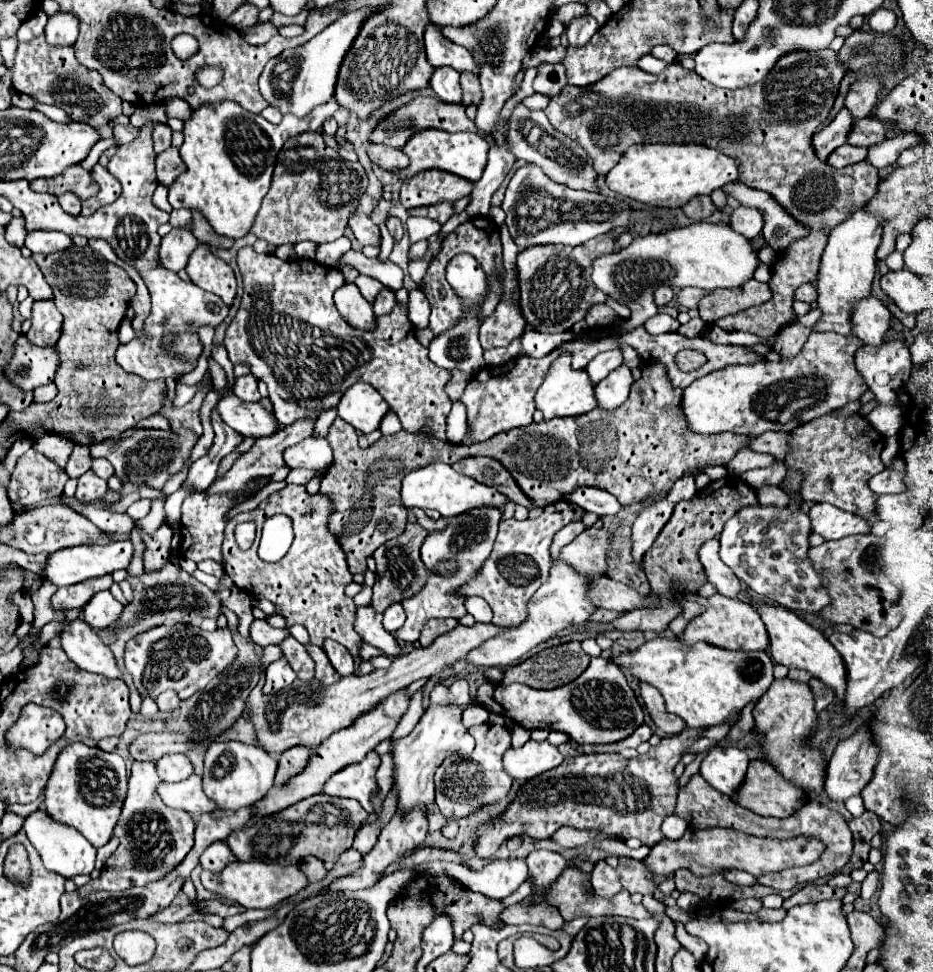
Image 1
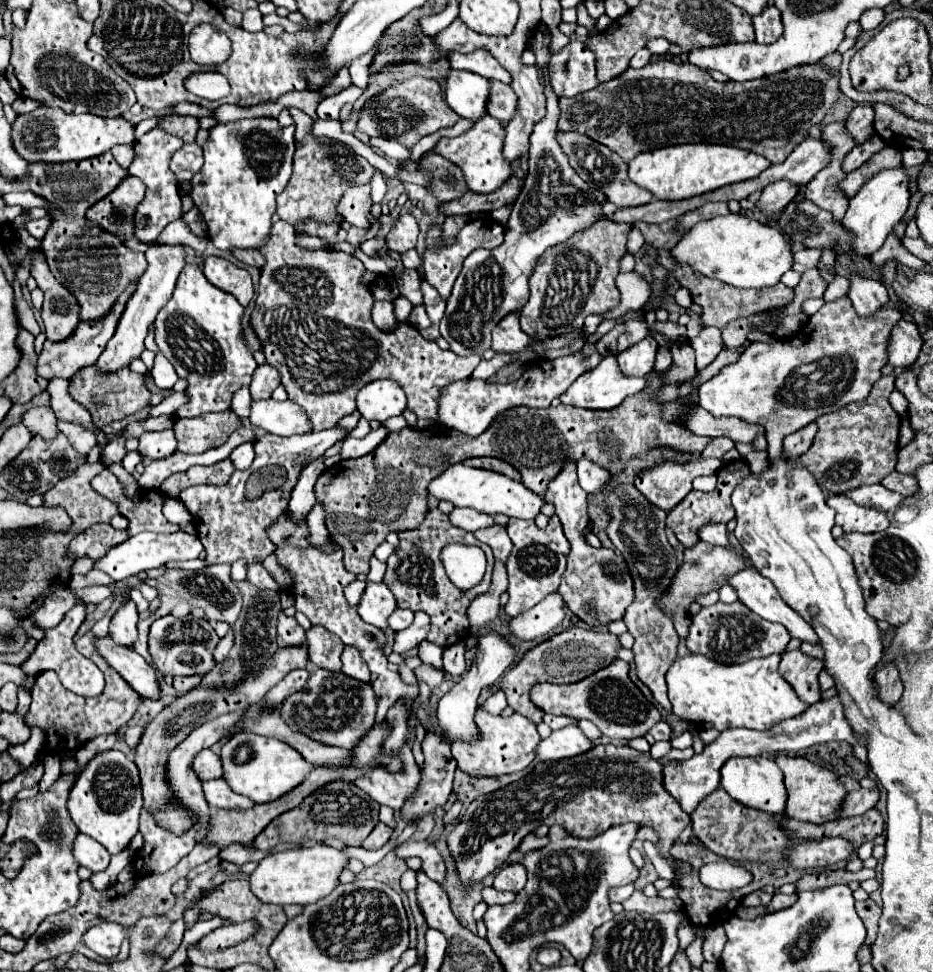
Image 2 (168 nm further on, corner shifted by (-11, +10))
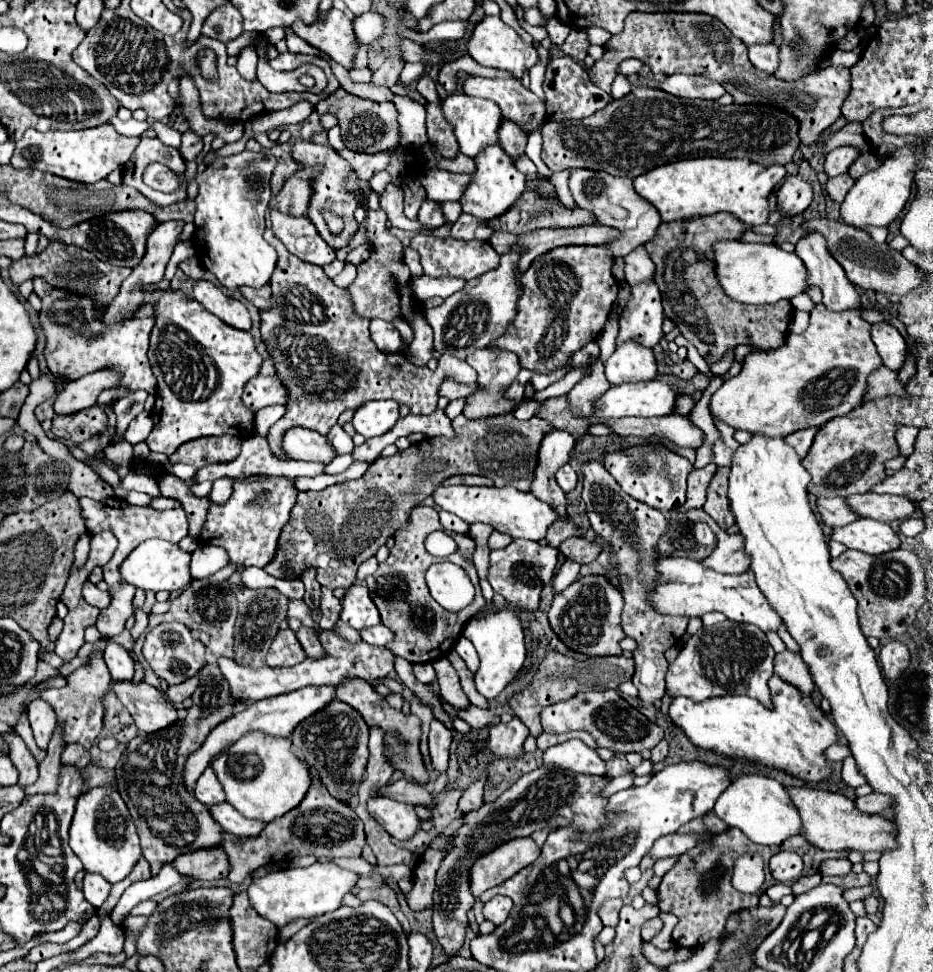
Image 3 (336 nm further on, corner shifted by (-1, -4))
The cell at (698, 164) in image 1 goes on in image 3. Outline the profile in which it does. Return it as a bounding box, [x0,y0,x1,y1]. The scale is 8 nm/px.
[633,158,785,224]

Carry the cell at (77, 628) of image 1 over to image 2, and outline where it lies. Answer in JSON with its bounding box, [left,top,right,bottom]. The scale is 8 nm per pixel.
[95,636,159,700]

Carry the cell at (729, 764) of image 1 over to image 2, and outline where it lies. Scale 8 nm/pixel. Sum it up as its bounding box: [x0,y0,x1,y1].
[721,756,787,814]

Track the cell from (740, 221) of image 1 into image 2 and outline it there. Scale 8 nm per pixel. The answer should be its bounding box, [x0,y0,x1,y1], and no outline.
[757,180,799,216]

